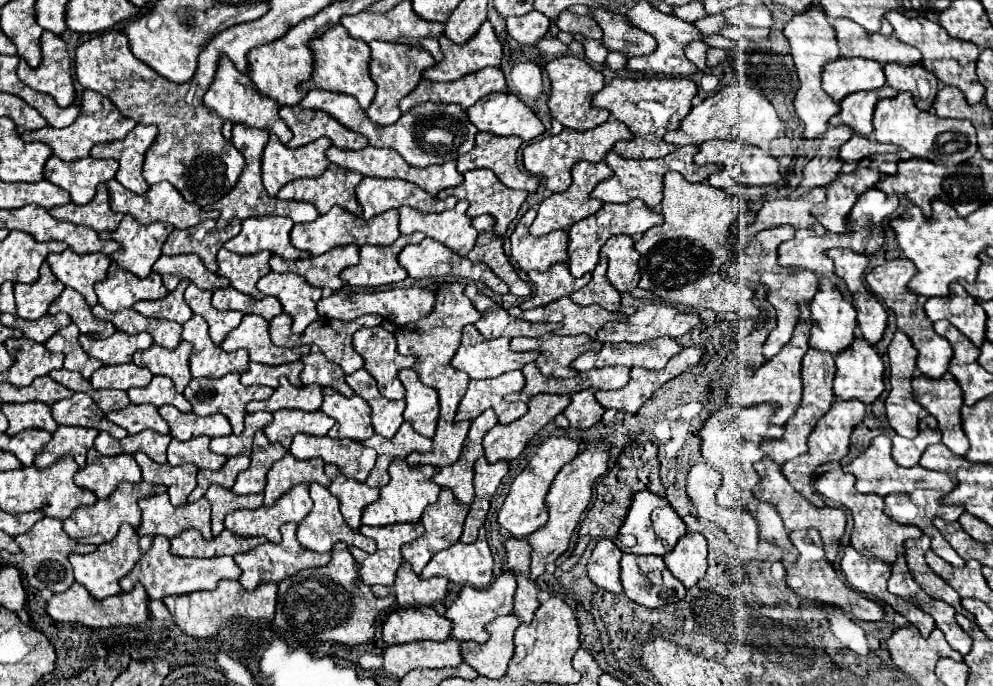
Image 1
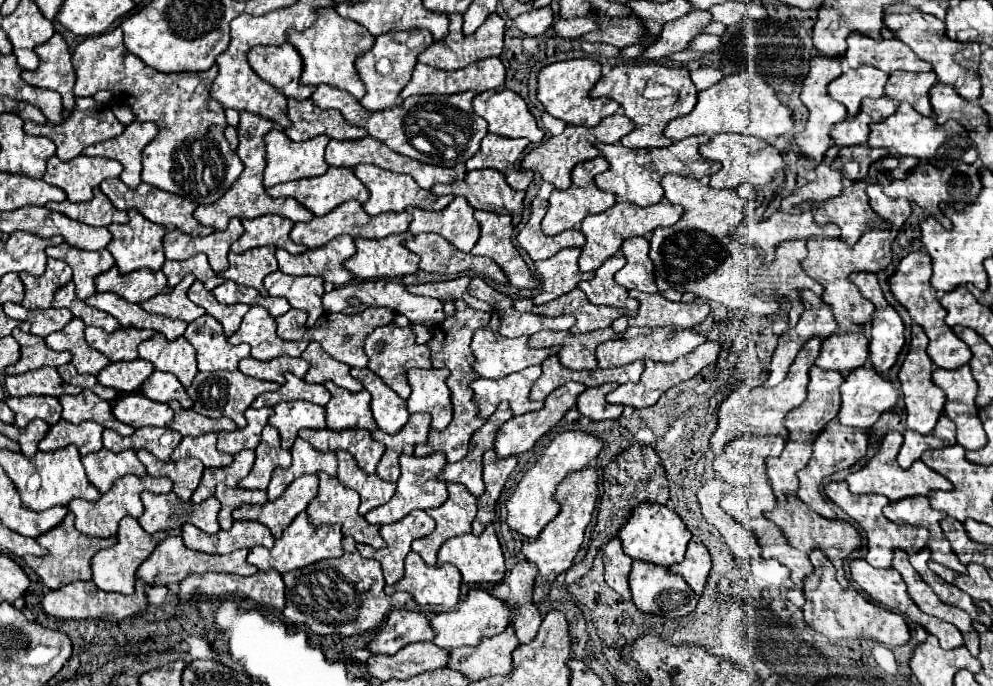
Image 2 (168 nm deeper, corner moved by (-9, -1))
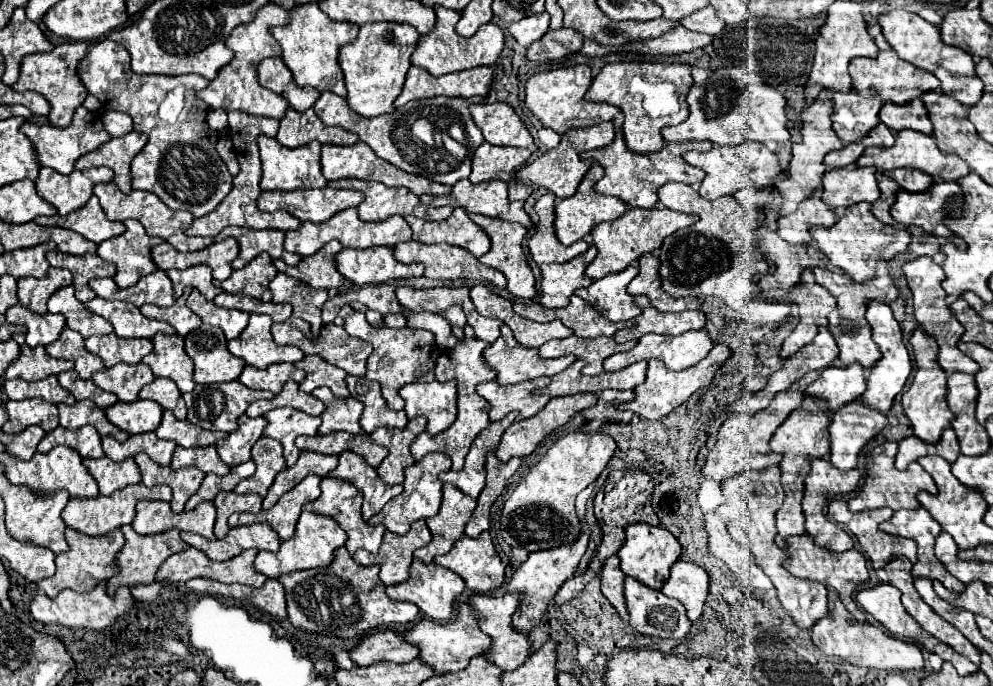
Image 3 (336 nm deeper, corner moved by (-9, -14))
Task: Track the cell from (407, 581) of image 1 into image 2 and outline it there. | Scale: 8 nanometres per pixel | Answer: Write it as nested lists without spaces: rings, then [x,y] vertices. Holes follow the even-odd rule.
[[[409,552],[405,558],[405,574],[399,582],[385,586],[387,594],[409,592],[419,604],[439,604],[455,608],[459,600],[461,574],[453,564],[427,566],[417,552]]]

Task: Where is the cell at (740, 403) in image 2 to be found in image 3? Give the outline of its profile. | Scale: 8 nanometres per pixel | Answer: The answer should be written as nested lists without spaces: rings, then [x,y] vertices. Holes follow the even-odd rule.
[[[809,371],[807,375],[803,375],[789,391],[783,391],[779,393],[773,403],[769,405],[769,409],[765,411],[759,411],[757,415],[745,415],[745,413],[731,413],[723,425],[719,427],[719,433],[717,433],[717,443],[715,447],[709,451],[707,455],[707,461],[703,465],[703,475],[705,477],[711,477],[719,483],[723,483],[727,477],[733,477],[741,471],[749,471],[749,469],[765,469],[773,463],[779,463],[782,456],[774,453],[769,447],[769,439],[773,437],[775,429],[789,417],[789,413],[793,413],[795,409],[801,407],[801,401],[805,397],[805,387],[811,385],[815,379],[819,377],[817,371]]]

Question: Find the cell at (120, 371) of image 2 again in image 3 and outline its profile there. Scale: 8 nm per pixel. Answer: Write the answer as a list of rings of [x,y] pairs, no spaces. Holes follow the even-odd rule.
[[[121,363],[93,375],[93,383],[97,383],[97,387],[101,387],[107,393],[115,393],[119,401],[125,403],[135,401],[139,397],[139,391],[145,385],[153,383],[153,379],[155,375],[145,363],[137,363],[137,365]]]

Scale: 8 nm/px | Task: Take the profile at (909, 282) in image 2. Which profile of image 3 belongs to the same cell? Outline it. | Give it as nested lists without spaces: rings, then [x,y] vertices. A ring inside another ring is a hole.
[[[919,257],[919,259],[905,263],[903,273],[907,277],[907,285],[915,299],[913,315],[917,319],[917,323],[921,325],[921,329],[929,337],[933,337],[939,347],[937,363],[941,365],[941,369],[945,373],[977,373],[977,363],[957,349],[957,339],[959,339],[959,335],[963,335],[963,327],[961,327],[961,323],[957,323],[953,319],[949,307],[945,305],[945,291],[941,289],[941,279],[945,279],[945,275],[943,275],[941,267],[931,257]]]

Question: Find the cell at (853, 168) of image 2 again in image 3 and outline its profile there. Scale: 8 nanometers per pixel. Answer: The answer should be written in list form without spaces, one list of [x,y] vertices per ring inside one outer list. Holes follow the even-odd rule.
[[[843,167],[823,175],[823,199],[833,209],[845,209],[859,201],[877,201],[879,187],[873,167]]]

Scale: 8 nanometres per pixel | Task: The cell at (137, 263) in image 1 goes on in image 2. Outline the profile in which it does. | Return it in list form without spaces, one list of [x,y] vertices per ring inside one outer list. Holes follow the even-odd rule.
[[[129,210],[127,224],[111,224],[107,230],[113,234],[107,250],[113,254],[119,272],[133,272],[139,268],[161,270],[165,262],[163,236],[165,226],[145,220],[139,210]]]

